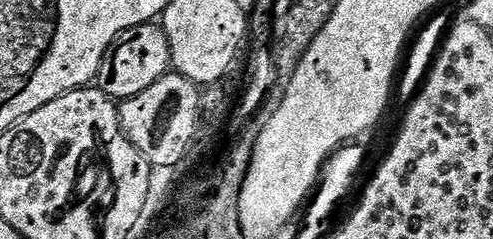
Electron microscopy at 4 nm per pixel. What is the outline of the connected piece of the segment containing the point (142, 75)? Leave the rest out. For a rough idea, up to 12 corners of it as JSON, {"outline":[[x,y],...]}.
{"outline":[[162,25],[121,32],[97,86],[132,98],[171,69]]}

